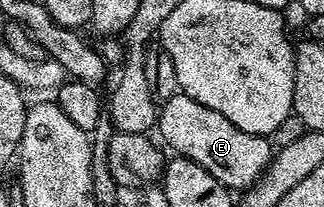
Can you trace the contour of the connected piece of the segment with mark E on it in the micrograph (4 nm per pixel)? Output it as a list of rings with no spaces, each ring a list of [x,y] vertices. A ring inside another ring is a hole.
[[[180,91],[160,106],[155,129],[161,132],[162,139],[174,149],[176,156],[199,163],[231,191],[244,191],[260,180],[275,154],[269,137],[235,127],[235,123],[223,119],[219,111],[195,103],[195,99]]]

